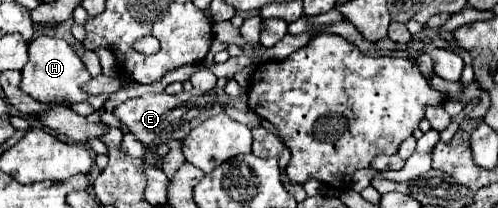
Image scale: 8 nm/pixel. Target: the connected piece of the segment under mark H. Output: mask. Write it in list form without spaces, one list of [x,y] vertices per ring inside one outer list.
[[[41,35],[29,43],[29,61],[23,67],[23,79],[21,87],[27,95],[41,103],[53,103],[53,101],[65,101],[65,103],[77,103],[77,101],[87,101],[91,103],[95,110],[99,110],[105,104],[109,95],[87,95],[83,91],[83,85],[91,81],[91,73],[87,71],[85,63],[81,57],[73,51],[73,47],[57,37]]]

